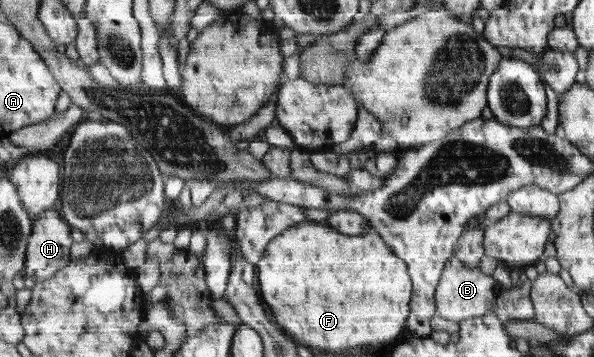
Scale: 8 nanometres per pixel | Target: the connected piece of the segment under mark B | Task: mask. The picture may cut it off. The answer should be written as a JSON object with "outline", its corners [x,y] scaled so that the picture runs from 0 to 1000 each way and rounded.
{"outline":[[[764,717],[754,728],[732,821],[736,874],[753,902],[764,899],[778,910],[788,894],[832,874],[833,838],[843,812],[838,790],[828,773],[811,768],[806,745],[785,748],[771,720]]]}

